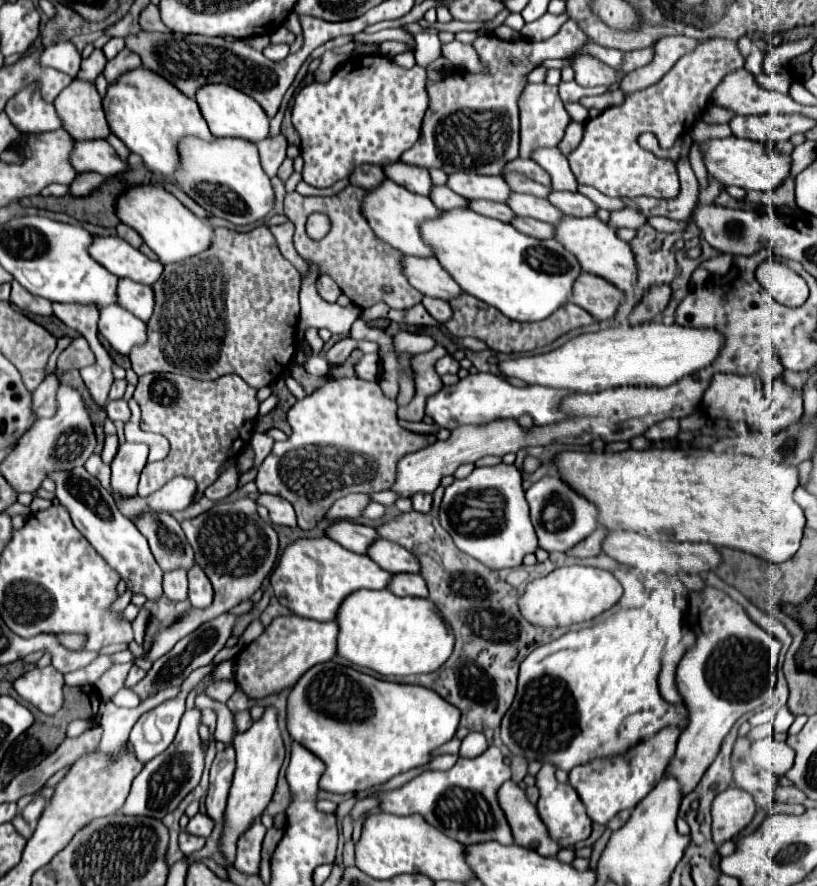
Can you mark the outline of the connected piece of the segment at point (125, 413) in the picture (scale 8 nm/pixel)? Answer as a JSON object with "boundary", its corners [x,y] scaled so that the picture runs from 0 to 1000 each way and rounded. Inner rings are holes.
{"boundary":[[[153,450],[133,453],[131,459],[129,459],[129,464],[131,464],[133,473],[138,473],[138,475],[151,475],[151,477],[153,477],[153,475],[158,475],[158,471],[160,471],[160,464],[158,464]]]}

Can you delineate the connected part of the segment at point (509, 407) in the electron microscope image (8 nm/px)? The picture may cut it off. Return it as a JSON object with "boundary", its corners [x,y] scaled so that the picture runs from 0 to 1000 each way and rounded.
{"boundary":[[[584,421],[584,423],[572,423],[559,435],[550,435],[550,437],[542,437],[540,441],[530,444],[520,455],[520,468],[530,471],[530,475],[537,482],[545,482],[550,486],[554,486],[562,480],[591,480],[608,471],[633,473],[640,466],[650,466],[655,473],[660,473],[660,480],[670,480],[670,477],[677,477],[677,475],[684,475],[692,471],[684,464],[684,450],[692,446],[694,446],[694,441],[660,437],[660,435],[628,437],[611,423]]]}

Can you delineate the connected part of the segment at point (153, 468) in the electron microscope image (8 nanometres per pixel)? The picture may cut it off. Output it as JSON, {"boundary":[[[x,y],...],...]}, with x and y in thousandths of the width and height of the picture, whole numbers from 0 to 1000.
{"boundary":[[[182,421],[170,426],[163,448],[173,459],[173,484],[197,489],[209,502],[202,518],[177,525],[170,543],[170,559],[182,561],[212,538],[224,536],[241,543],[236,568],[241,568],[248,561],[248,554],[268,541],[271,525],[295,511],[295,493],[285,498],[280,507],[271,505],[271,493],[293,491],[297,482],[305,482],[307,495],[317,462],[315,439],[297,432],[293,423],[273,423],[263,430],[244,430],[214,421]]]}

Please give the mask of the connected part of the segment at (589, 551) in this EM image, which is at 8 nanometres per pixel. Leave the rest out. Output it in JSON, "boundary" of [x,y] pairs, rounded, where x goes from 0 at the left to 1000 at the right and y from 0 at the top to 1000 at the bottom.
{"boundary":[[[731,595],[718,608],[714,608],[704,617],[699,617],[696,620],[696,626],[699,629],[728,629],[728,626],[733,626],[736,624],[733,615],[738,611],[738,602],[741,602],[741,597],[738,595]]]}

